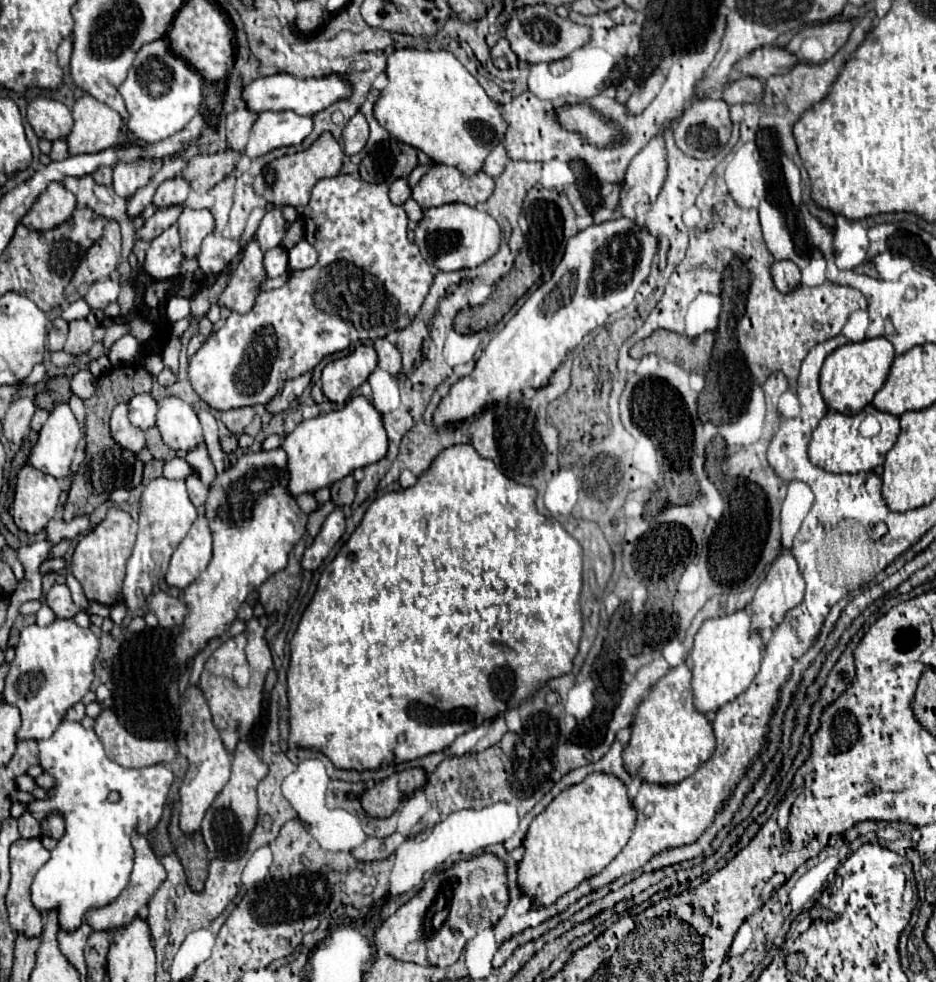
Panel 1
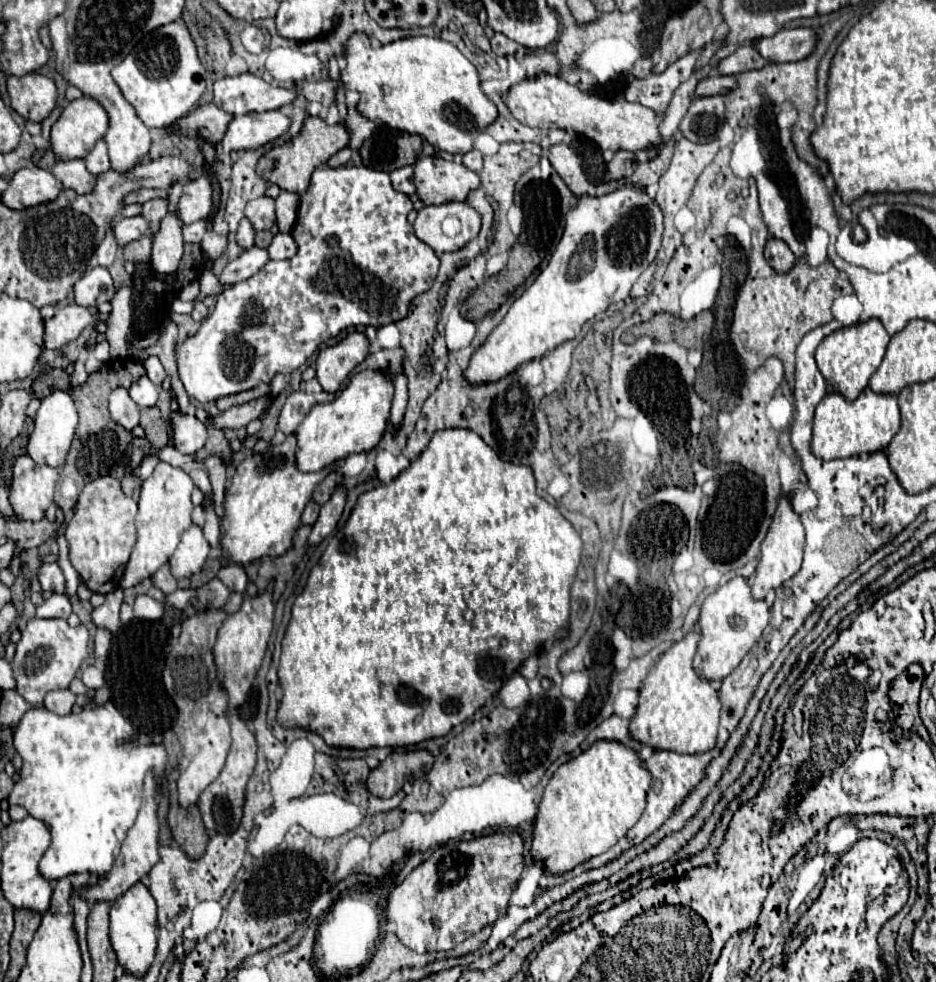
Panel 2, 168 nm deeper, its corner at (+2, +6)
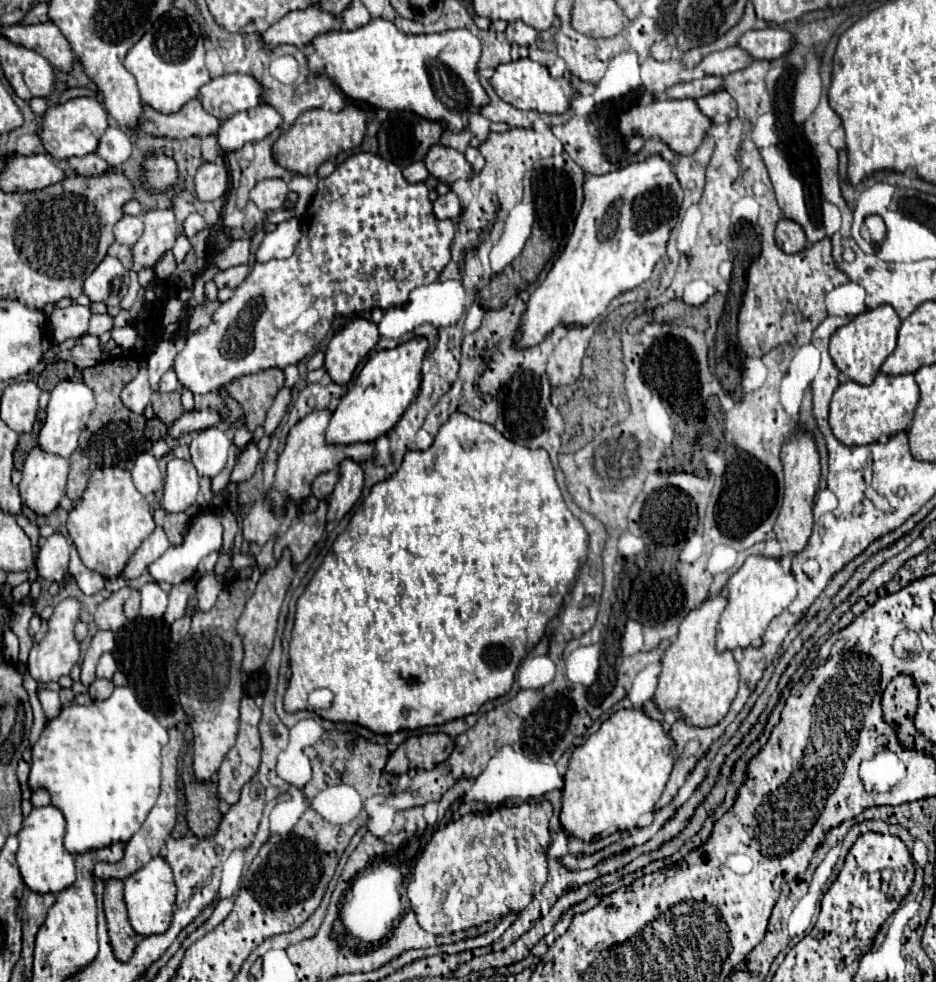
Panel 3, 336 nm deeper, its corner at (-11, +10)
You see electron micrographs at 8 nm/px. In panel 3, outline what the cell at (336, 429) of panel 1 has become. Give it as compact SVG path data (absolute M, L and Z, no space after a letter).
M414 337L396 349L374 353L362 367L352 389L340 399L336 411L332 413L326 429L328 445L352 445L358 441L374 443L378 437L386 435L420 389L420 365L426 349L428 341Z

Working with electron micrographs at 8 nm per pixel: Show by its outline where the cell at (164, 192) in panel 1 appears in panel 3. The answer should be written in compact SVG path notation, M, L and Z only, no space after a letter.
M152 209L144 213L144 235L132 247L134 263L132 267L140 271L142 267L154 267L156 261L172 249L176 241L176 219L172 209Z

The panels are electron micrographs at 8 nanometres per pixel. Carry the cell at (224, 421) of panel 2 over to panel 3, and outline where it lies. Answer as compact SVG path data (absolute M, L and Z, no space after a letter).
M194 409L194 411L186 411L182 413L180 419L174 421L174 425L170 427L170 435L172 437L180 437L182 433L194 433L194 431L202 431L208 427L214 427L214 423L218 423L222 417L216 409Z

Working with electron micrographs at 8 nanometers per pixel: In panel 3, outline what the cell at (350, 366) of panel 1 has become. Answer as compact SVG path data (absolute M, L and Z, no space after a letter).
M362 317L352 319L342 331L338 331L328 343L324 363L332 381L346 385L352 379L358 363L376 347L378 339L380 333L376 323Z

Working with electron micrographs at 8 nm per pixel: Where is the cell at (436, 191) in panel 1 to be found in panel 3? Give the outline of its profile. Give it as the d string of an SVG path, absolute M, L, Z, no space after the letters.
M434 145L428 151L424 163L426 163L426 169L432 177L436 177L440 183L446 183L450 187L458 179L468 181L474 173L472 165L466 161L466 157L460 151L448 149L442 145Z

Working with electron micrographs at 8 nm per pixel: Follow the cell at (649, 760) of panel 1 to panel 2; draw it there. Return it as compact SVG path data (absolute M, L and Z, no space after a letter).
M693 629L681 641L675 641L645 677L643 687L639 689L637 713L629 725L633 737L641 743L655 745L655 749L675 749L677 753L703 753L713 749L721 703L715 685L709 679L699 677L693 669L699 639L699 629Z

